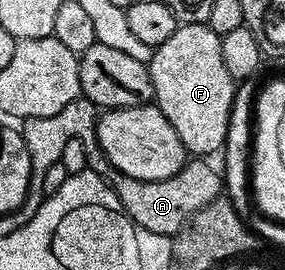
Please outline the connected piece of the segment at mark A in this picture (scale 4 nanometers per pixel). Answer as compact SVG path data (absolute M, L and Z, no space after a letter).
M79 99L68 103L64 111L56 111L56 115L47 117L27 117L21 122L20 132L24 143L28 143L28 155L32 155L32 179L31 190L41 190L44 183L44 175L52 163L63 160L62 152L69 141L79 137L86 144L90 152L89 168L106 178L112 186L114 194L120 199L123 210L140 227L144 227L153 233L159 233L168 238L173 238L186 228L194 214L207 208L224 193L224 177L216 168L213 169L206 159L190 159L184 168L176 175L159 181L145 181L144 179L132 179L128 175L118 172L112 167L112 163L106 157L96 132L96 107L91 101Z

